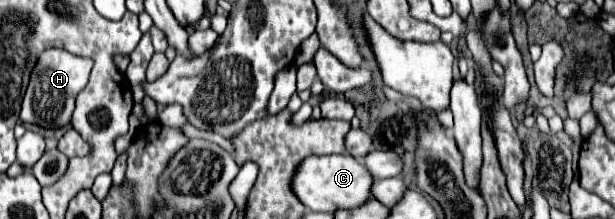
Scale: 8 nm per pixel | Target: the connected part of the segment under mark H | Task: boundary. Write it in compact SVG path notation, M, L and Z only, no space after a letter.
M60 48L44 50L44 54L40 54L32 70L32 82L28 84L28 90L22 100L20 120L28 124L38 124L42 128L58 128L70 124L76 94L86 86L90 70L92 70L90 58L80 58Z

